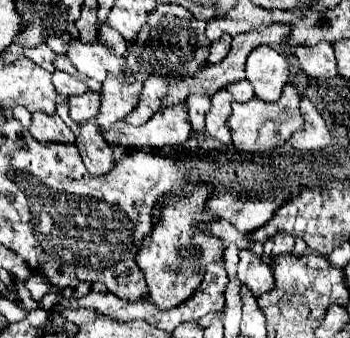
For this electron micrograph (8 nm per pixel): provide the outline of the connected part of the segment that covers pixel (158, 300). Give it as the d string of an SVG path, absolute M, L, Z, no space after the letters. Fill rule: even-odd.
M203 185L195 187L189 197L169 199L163 213L159 215L159 221L153 227L153 235L145 239L137 255L137 265L143 271L149 287L149 301L159 311L169 311L187 301L195 293L195 287L199 287L199 283L203 281L203 267L223 257L225 247L221 245L221 241L195 229L195 223L211 221L211 217L205 215L205 203L209 195L211 185Z

